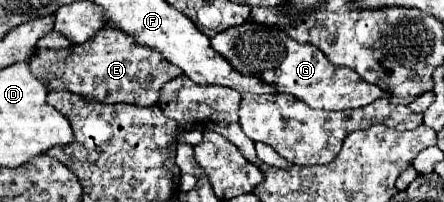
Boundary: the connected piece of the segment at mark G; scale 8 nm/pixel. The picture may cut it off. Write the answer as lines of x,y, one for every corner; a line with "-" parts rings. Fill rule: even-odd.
246,21
240,27
230,27
216,37
210,39
212,47
230,61
234,69
240,73
258,77
268,85
274,85
278,93
294,95
296,99
304,101
308,107
324,109
324,111
344,111
364,107
376,99
388,97
386,91
380,87
364,81
356,71
348,67
334,67
314,45
298,43
282,29

